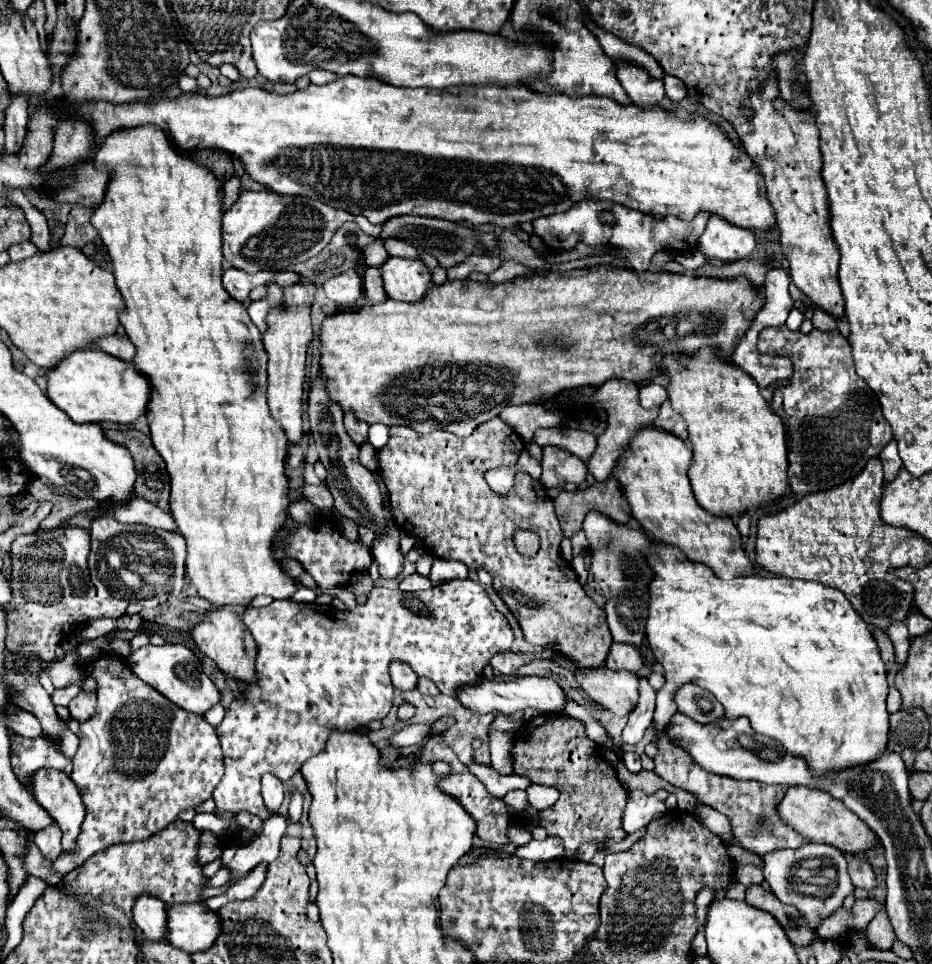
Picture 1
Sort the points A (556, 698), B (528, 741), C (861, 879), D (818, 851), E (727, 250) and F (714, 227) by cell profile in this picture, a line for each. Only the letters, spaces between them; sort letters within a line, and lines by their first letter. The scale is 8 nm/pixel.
A
B
C
D
E F

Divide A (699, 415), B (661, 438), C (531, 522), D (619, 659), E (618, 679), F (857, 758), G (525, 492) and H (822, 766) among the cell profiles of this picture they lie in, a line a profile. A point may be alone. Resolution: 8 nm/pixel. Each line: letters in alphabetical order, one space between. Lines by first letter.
A
B
C G
D
E
F H

